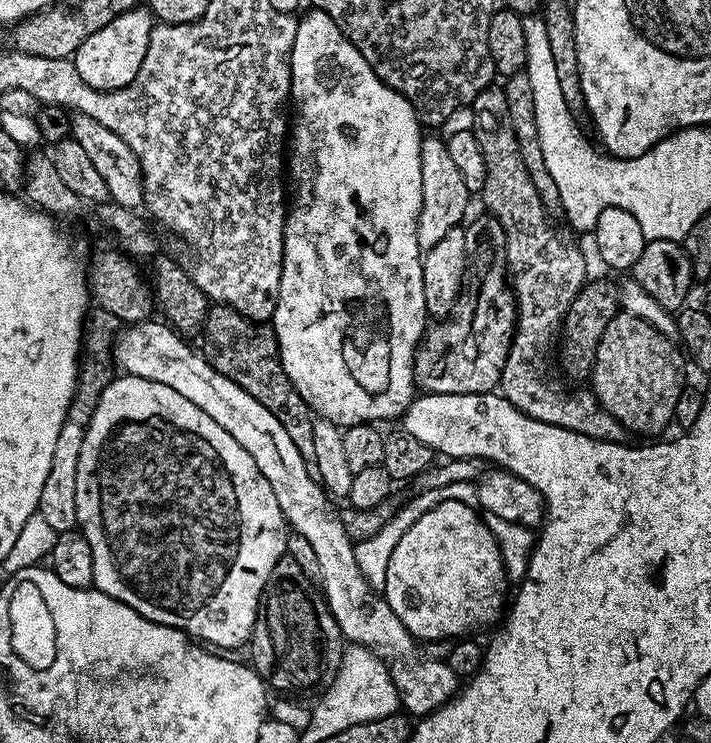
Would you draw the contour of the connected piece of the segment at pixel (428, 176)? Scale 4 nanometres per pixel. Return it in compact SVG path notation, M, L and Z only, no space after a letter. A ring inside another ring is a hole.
M425 135L420 142L420 157L422 158L422 210L416 223L416 237L421 250L438 246L450 230L461 227L464 215L468 212L470 193L463 181L462 174L450 158L447 143L439 135ZM440 139L440 140L439 140Z

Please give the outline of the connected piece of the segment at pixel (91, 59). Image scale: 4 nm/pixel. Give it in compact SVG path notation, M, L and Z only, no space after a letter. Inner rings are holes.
M137 6L123 12L114 22L102 26L76 51L74 63L78 74L87 84L93 84L101 90L124 88L138 74L138 66L142 66L142 58L146 58L146 50L150 46L150 34L154 20L143 7Z

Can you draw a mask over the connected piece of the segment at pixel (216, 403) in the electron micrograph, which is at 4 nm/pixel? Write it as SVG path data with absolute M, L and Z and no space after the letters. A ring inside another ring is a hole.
M155 318L142 320L139 324L125 327L115 337L115 363L117 365L120 363L124 367L121 369L129 376L146 378L150 382L162 382L162 386L170 386L170 390L178 390L178 394L182 394L182 398L194 402L194 406L198 406L198 410L206 410L206 414L210 414L210 418L214 418L214 422L218 422L218 426L222 426L222 430L226 430L226 434L230 434L230 438L234 438L234 442L238 442L238 446L242 446L242 450L246 450L246 454L250 454L250 458L254 458L258 470L262 470L266 482L270 482L270 490L274 490L274 498L278 498L278 506L282 506L282 514L288 521L291 531L305 536L310 541L311 548L314 549L314 555L317 556L320 567L319 587L322 589L322 595L328 604L330 614L334 614L334 622L338 622L345 641L351 642L353 645L367 647L385 663L394 682L399 705L403 711L411 717L423 718L448 703L459 691L460 678L454 674L454 670L450 669L447 661L434 660L427 656L418 658L416 637L410 634L410 630L406 630L406 626L402 626L402 618L398 618L398 614L394 614L394 610L390 610L383 595L373 591L373 588L367 584L366 578L362 576L355 561L354 541L348 537L342 526L340 512L337 509L332 509L333 501L324 491L324 486L319 479L312 476L310 470L306 470L306 462L302 462L302 454L298 454L298 446L294 446L294 438L290 438L290 434L286 434L286 426L282 426L282 422L278 422L278 418L274 418L274 414L271 413L269 405L265 401L246 394L246 390L242 390L242 386L238 386L238 382L218 374L214 370L214 366L210 366L210 362L204 355L197 349L195 352L188 345L191 343L185 337L174 331L167 323L157 320Z

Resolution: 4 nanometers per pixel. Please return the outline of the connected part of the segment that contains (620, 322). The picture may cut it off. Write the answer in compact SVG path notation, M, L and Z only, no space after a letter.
M621 311L610 322L610 326L606 326L602 342L598 342L596 363L590 373L590 390L600 407L609 412L629 433L641 432L644 438L656 438L668 423L673 423L678 398L686 387L684 364L686 365L685 357L673 341L660 334L650 322Z

